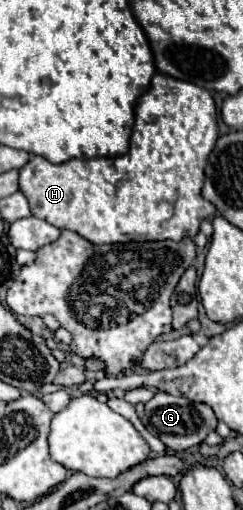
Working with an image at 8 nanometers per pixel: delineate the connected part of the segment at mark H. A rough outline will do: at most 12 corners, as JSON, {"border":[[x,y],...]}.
{"border":[[155,74],[119,158],[19,176],[33,216],[93,244],[175,240],[201,196],[213,96]]}

